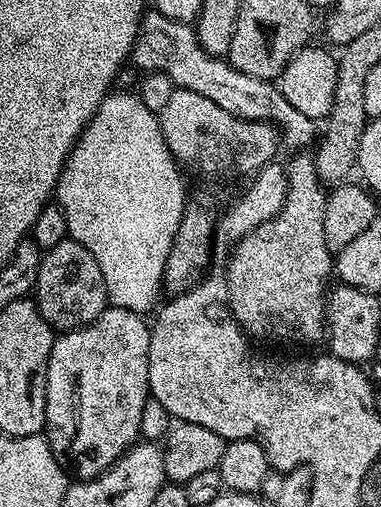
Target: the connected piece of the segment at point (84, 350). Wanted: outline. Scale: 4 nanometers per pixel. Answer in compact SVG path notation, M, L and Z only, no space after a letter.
M110 306L95 322L82 326L78 330L67 330L59 333L52 344L52 352L48 360L46 373L46 425L44 437L50 443L52 452L58 457L63 470L69 472L75 479L95 478L117 460L126 450L135 445L140 438L140 415L144 413L144 404L151 397L150 381L148 380L148 344L150 343L150 326L141 314L133 314L119 306Z

